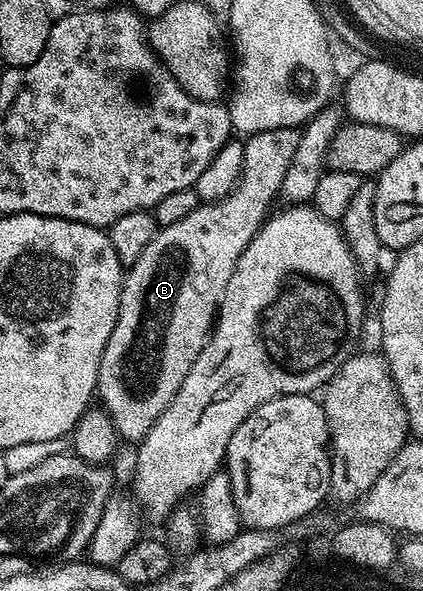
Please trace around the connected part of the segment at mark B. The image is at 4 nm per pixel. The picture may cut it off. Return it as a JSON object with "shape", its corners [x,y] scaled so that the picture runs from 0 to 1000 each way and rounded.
{"shape":[[[693,213],[683,217],[645,217],[636,223],[608,223],[591,228],[574,240],[574,276],[570,277],[565,303],[551,320],[522,338],[473,345],[463,355],[447,359],[447,365],[437,365],[437,372],[383,384],[376,394],[369,396],[366,404],[352,413],[352,420],[343,420],[343,426],[333,426],[333,433],[324,433],[319,445],[298,459],[277,548],[267,548],[267,569],[258,569],[258,582],[248,582],[248,596],[239,602],[239,623],[225,651],[232,679],[243,679],[236,680],[241,692],[251,694],[267,711],[272,728],[293,750],[326,751],[336,748],[338,739],[352,731],[352,724],[362,724],[362,717],[381,704],[381,697],[390,697],[390,690],[400,690],[409,670],[418,670],[418,657],[428,657],[428,643],[437,643],[437,636],[447,636],[447,623],[456,623],[466,602],[480,594],[480,584],[487,582],[506,553],[518,511],[527,506],[527,496],[541,481],[541,467],[551,467],[551,460],[560,453],[560,440],[570,433],[570,426],[579,426],[579,420],[593,411],[598,399],[643,360],[641,340],[652,340],[660,330],[664,305],[674,305],[674,291],[693,271],[693,262],[702,257],[707,230],[709,222]]]}

